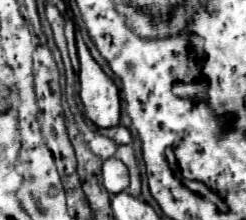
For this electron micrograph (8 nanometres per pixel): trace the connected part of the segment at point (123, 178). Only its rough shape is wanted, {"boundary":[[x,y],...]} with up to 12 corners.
{"boundary":[[115,157],[103,161],[103,185],[111,195],[129,187],[129,171]]}

